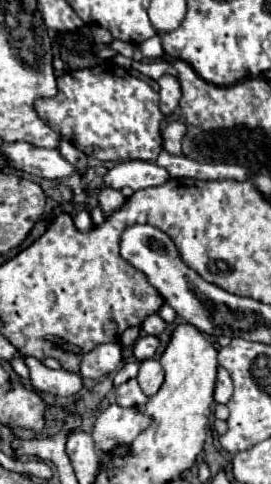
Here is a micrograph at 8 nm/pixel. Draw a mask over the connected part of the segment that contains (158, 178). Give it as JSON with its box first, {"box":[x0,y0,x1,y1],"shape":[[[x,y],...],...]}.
{"box":[105,161,169,191],"shape":[[[127,161],[127,163],[117,163],[107,175],[105,183],[113,189],[121,187],[131,187],[133,191],[147,189],[147,187],[157,187],[169,181],[169,173],[165,167],[159,167],[155,163],[145,163],[145,161]]]}

